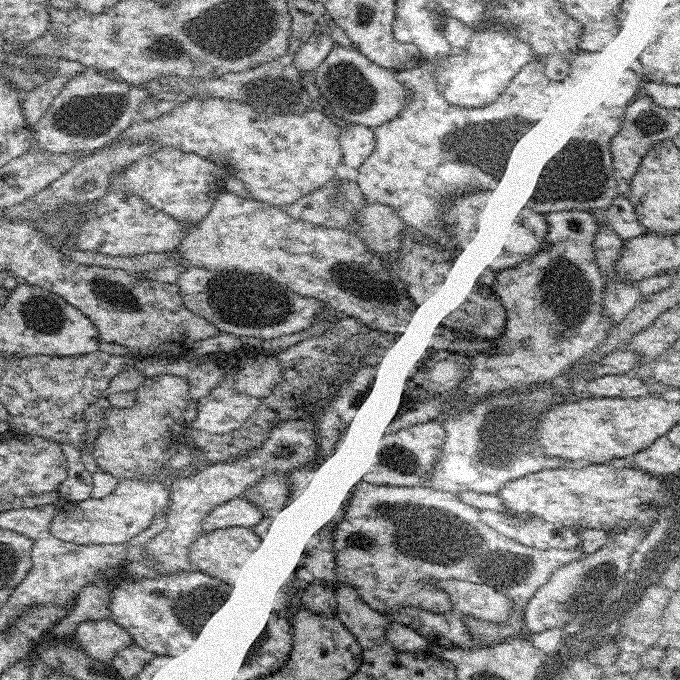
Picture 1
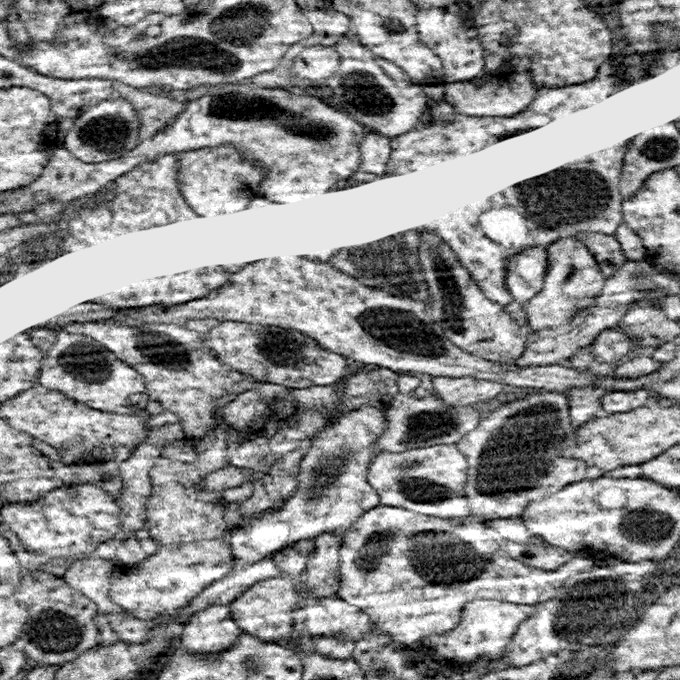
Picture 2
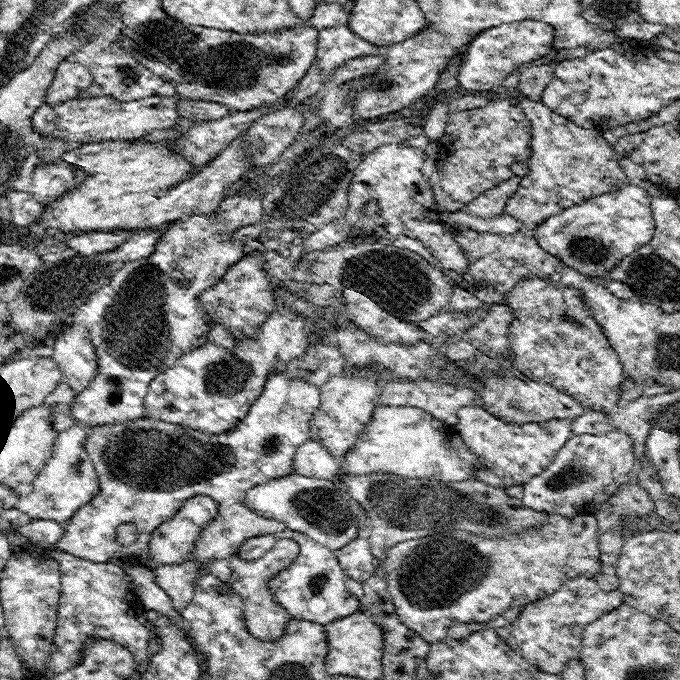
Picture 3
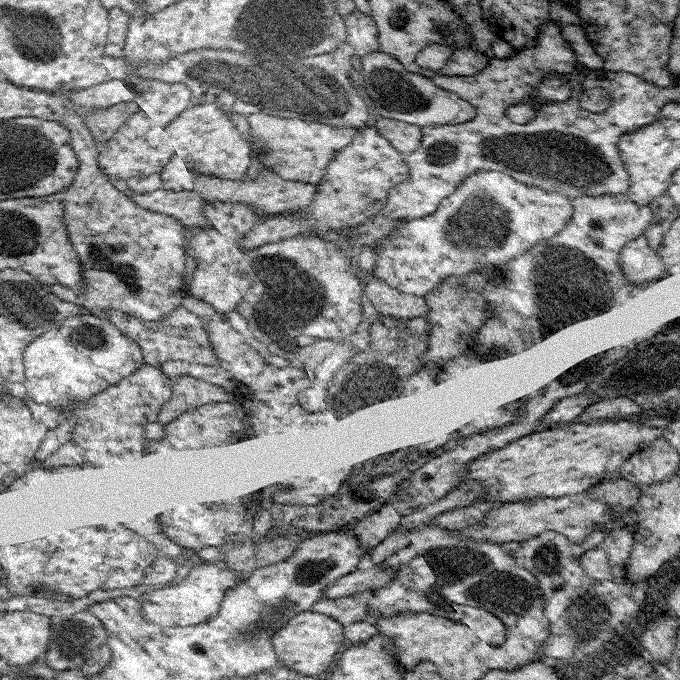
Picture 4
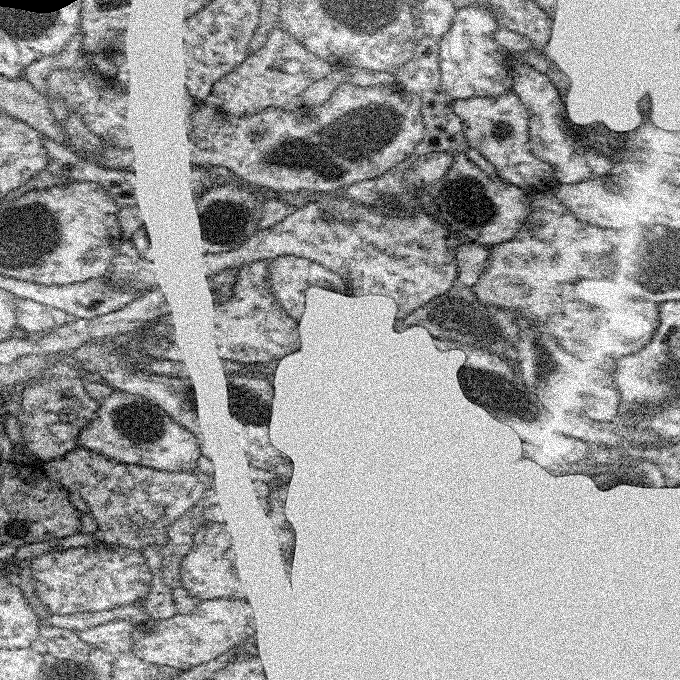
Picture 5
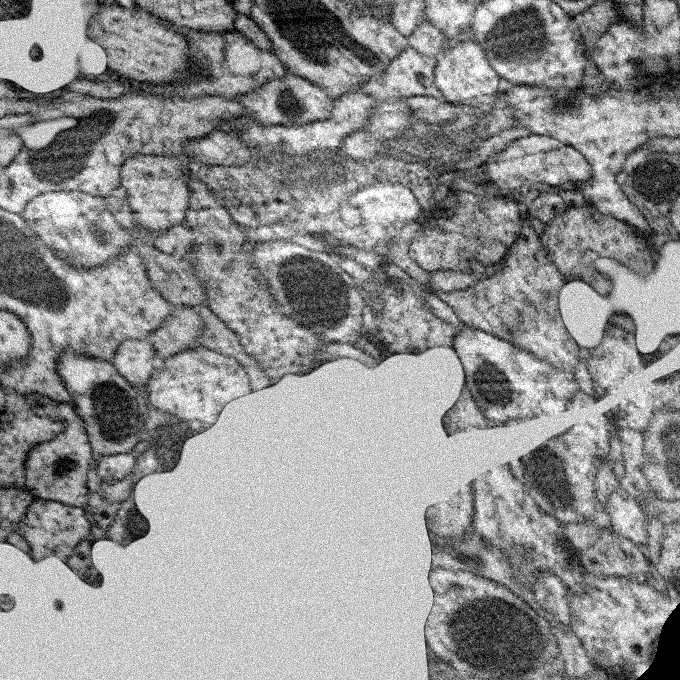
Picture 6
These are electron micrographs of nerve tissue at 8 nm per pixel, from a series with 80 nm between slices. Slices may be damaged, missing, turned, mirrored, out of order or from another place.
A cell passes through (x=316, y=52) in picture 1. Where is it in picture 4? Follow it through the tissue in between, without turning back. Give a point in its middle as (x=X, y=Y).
(x=361, y=32)

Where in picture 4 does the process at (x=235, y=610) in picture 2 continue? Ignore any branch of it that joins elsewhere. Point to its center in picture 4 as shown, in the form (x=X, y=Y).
(x=309, y=642)

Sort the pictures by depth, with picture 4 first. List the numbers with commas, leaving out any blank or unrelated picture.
4, 3, 6, 1, 5, 2

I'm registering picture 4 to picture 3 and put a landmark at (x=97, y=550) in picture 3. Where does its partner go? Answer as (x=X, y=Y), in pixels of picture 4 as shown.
(x=626, y=87)

